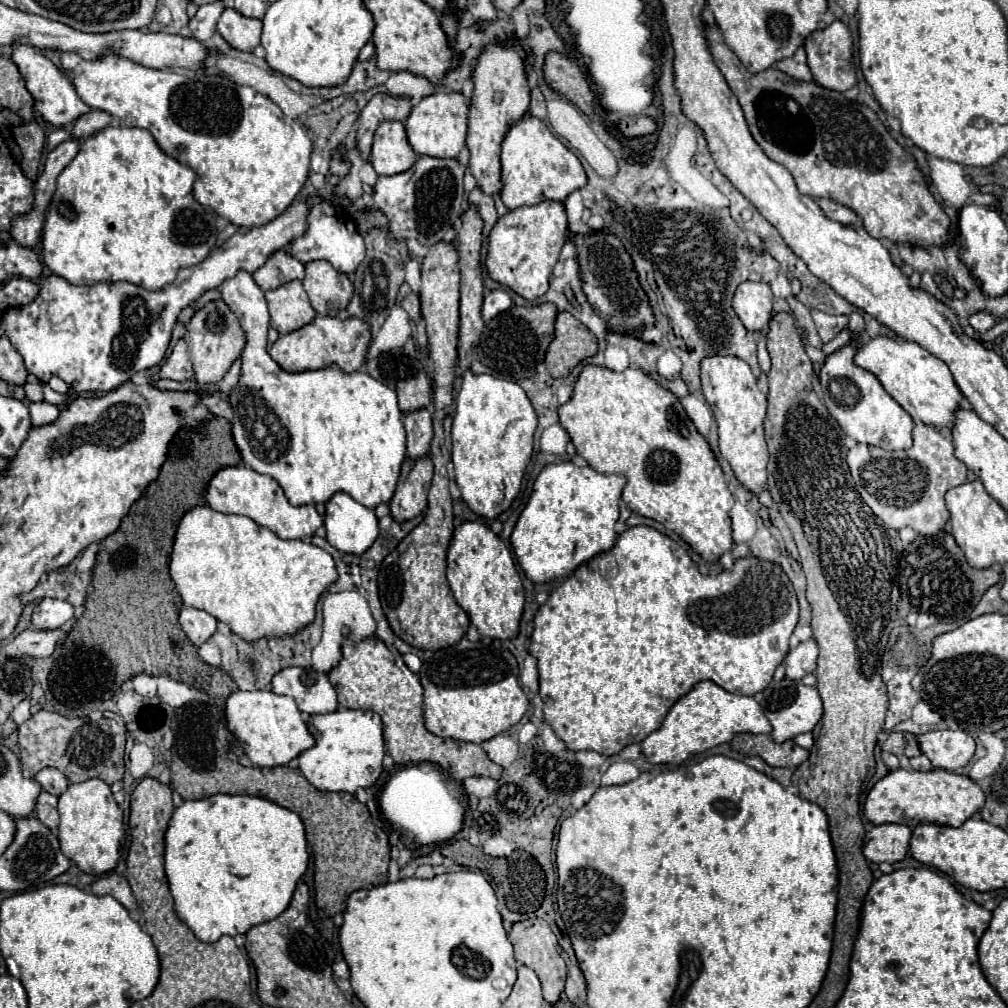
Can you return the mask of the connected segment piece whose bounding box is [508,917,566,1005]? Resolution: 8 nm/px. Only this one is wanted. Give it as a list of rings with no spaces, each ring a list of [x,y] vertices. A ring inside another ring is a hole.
[[[530,917],[526,921],[518,921],[512,925],[510,933],[508,933],[512,945],[514,945],[514,953],[516,953],[516,961],[524,963],[526,967],[534,969],[540,983],[542,983],[542,993],[544,993],[544,999],[548,1003],[556,1003],[560,993],[564,991],[564,981],[566,981],[566,963],[560,955],[560,947],[558,947],[558,941],[556,941],[556,935],[552,933],[550,925],[538,917]]]

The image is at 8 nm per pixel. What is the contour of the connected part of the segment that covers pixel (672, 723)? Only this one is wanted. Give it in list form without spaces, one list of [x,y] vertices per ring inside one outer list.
[[[700,681],[692,687],[690,693],[680,697],[662,725],[652,731],[642,743],[640,749],[650,763],[668,763],[680,765],[686,759],[716,747],[720,743],[728,743],[736,733],[770,733],[772,727],[762,713],[762,707],[746,695],[734,695],[718,687],[714,681]]]

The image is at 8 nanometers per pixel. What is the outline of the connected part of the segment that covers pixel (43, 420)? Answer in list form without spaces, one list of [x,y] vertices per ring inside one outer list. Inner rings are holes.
[[[30,403],[30,417],[32,417],[32,425],[34,427],[40,427],[40,425],[46,425],[46,423],[52,423],[58,415],[60,415],[60,409],[56,405],[50,405],[50,403]]]

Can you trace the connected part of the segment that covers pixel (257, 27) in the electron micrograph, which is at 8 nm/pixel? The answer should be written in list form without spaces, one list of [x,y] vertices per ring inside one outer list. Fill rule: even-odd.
[[[226,9],[218,19],[218,31],[234,49],[254,51],[260,45],[262,21],[248,19],[234,9]]]

